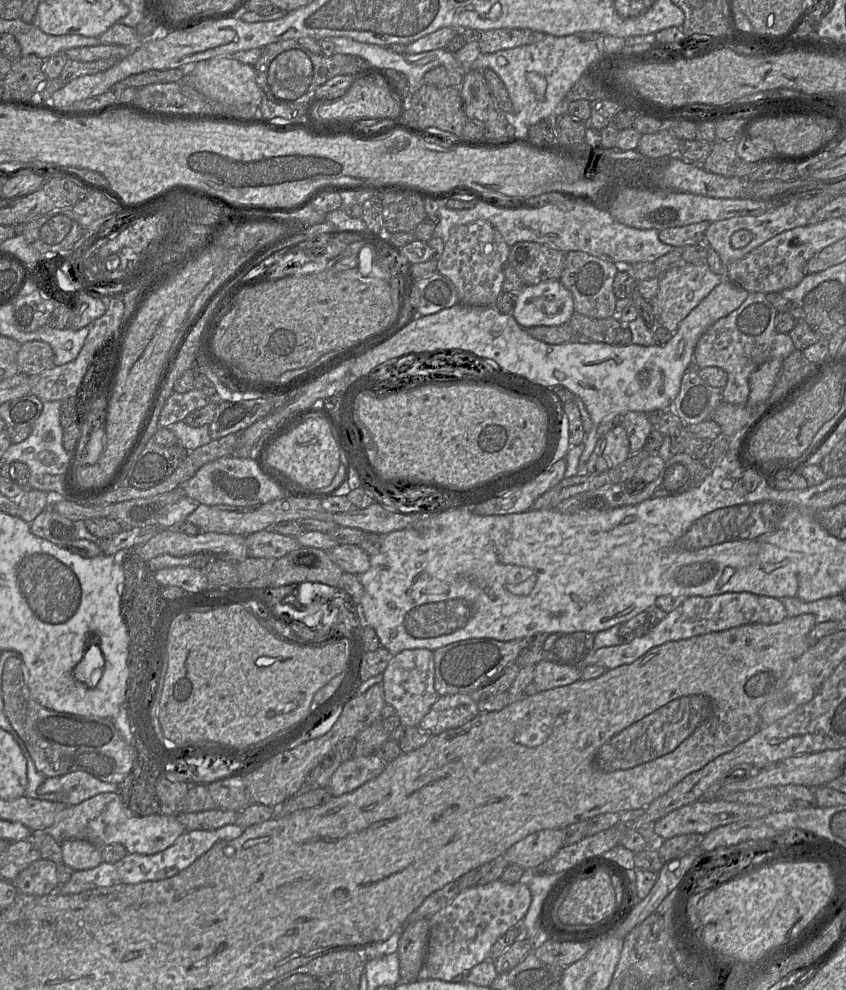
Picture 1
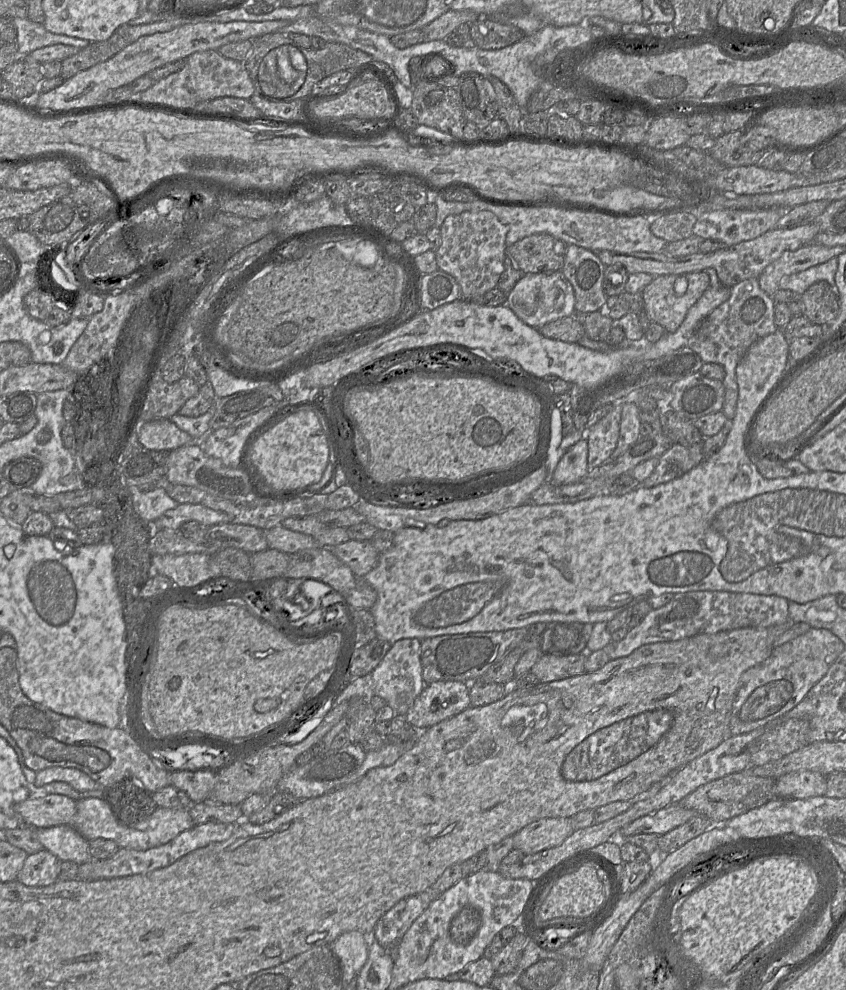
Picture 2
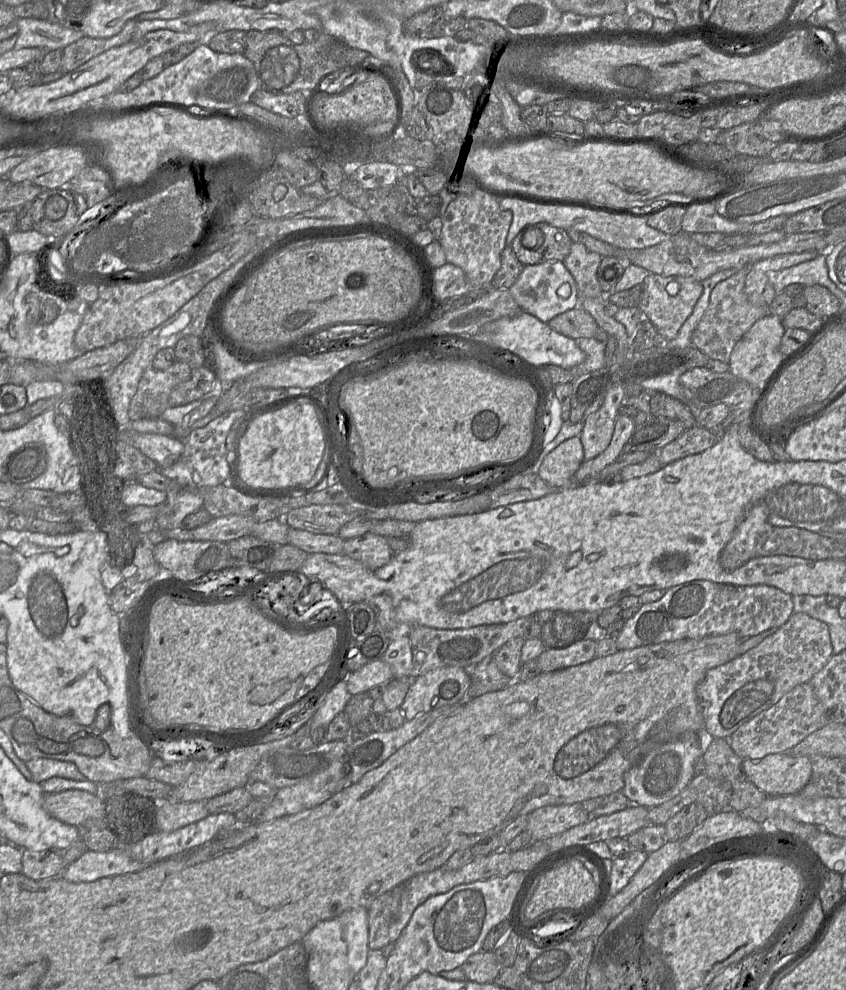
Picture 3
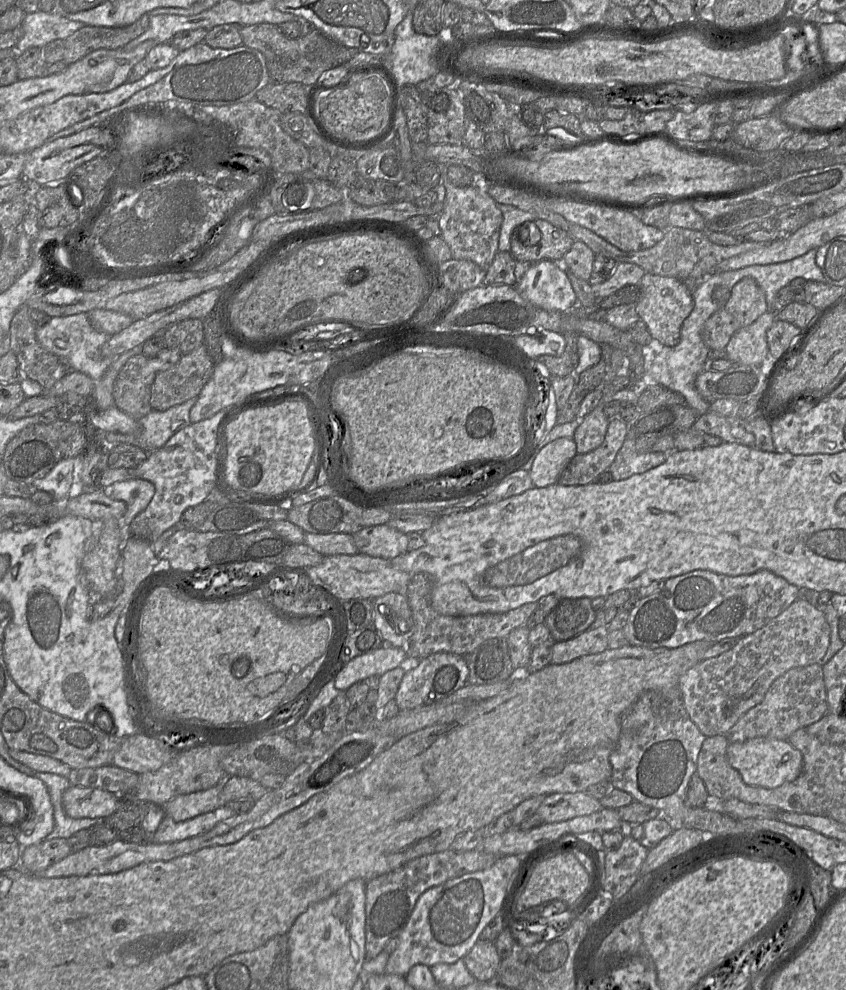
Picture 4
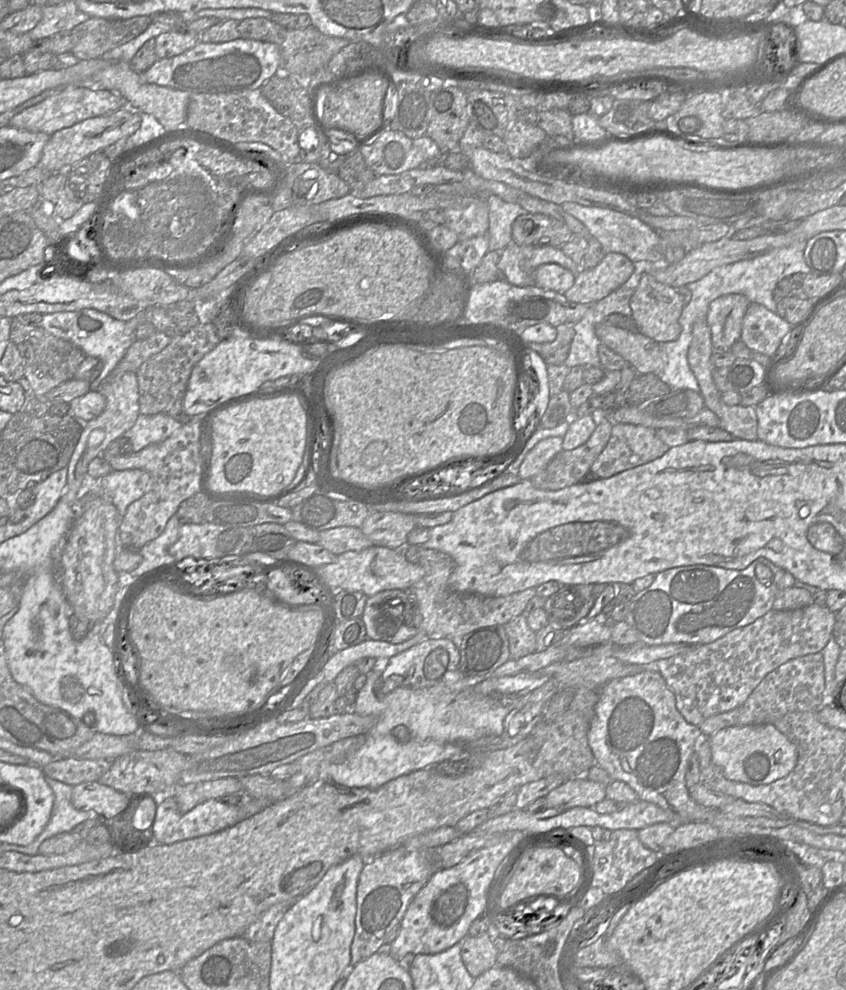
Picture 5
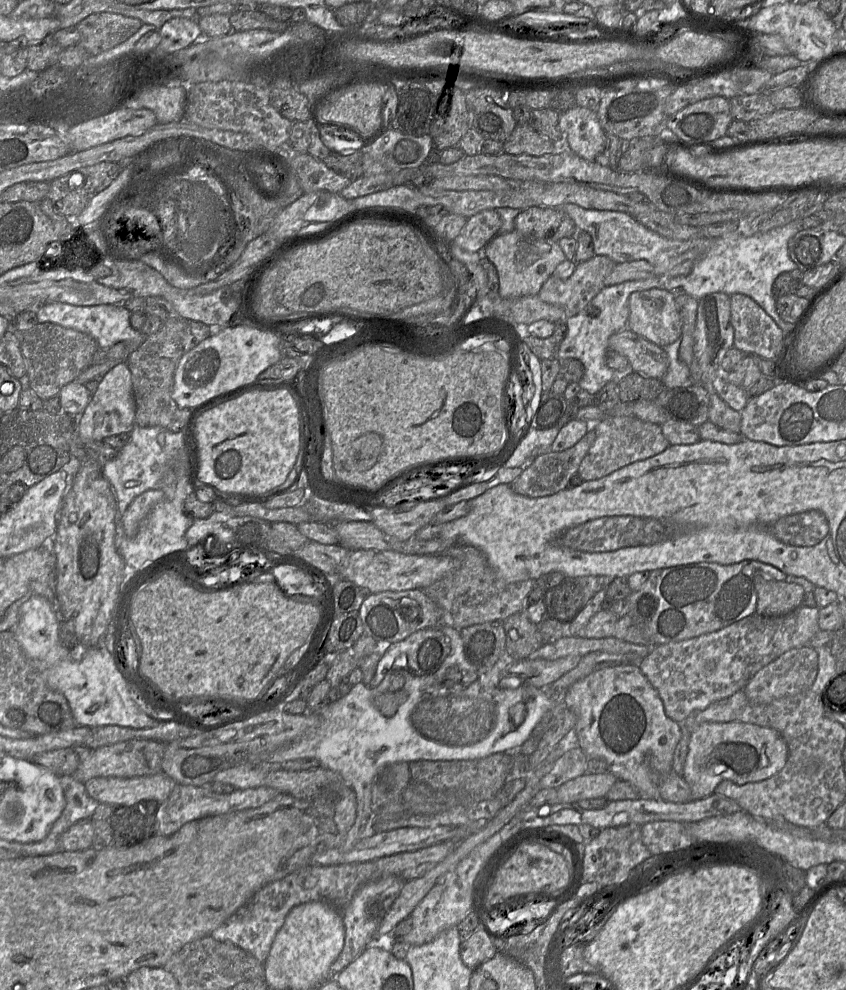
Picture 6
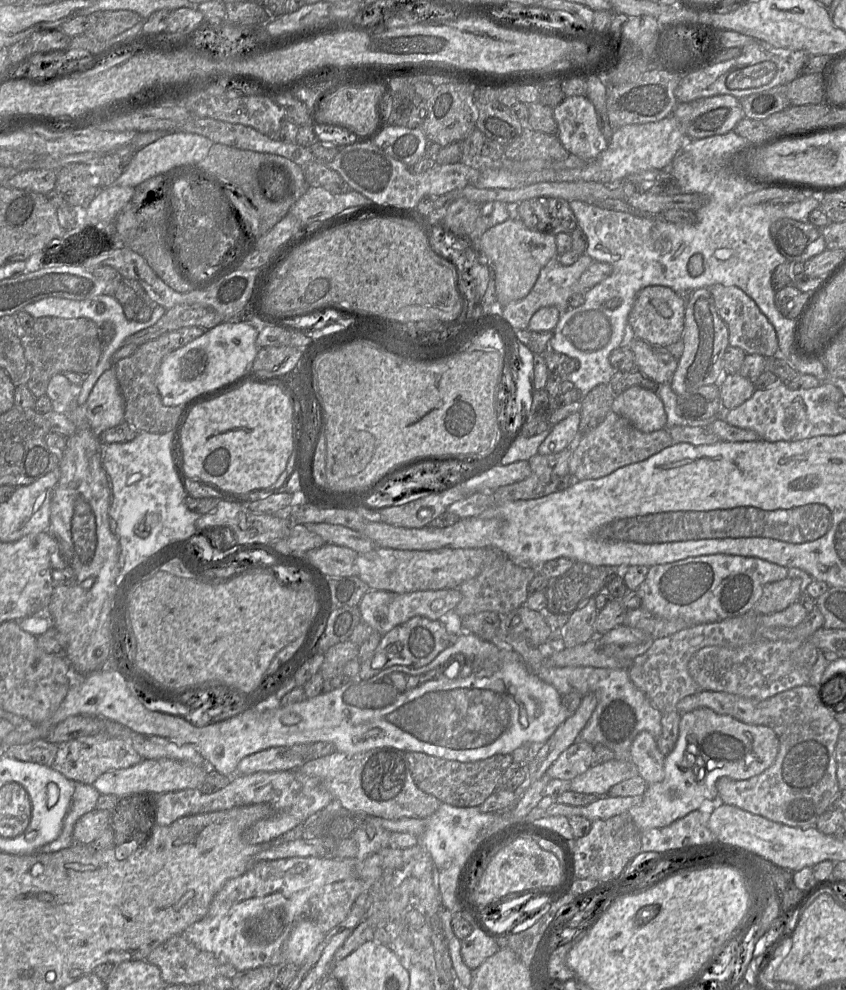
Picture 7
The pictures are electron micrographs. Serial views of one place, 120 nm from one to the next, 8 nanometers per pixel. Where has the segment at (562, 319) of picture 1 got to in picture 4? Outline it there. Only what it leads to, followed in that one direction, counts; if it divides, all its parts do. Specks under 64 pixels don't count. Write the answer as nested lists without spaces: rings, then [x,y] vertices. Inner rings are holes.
[[[541,260],[531,264],[514,287],[525,300],[549,311],[569,312],[577,302],[562,261]]]

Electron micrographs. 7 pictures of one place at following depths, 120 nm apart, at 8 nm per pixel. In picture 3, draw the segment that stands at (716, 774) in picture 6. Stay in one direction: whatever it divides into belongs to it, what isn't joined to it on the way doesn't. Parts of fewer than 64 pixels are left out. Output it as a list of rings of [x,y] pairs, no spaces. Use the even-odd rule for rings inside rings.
[[[790,752],[769,754],[760,759],[742,759],[742,771],[767,797],[798,794],[808,783],[812,774],[810,757],[795,756]]]

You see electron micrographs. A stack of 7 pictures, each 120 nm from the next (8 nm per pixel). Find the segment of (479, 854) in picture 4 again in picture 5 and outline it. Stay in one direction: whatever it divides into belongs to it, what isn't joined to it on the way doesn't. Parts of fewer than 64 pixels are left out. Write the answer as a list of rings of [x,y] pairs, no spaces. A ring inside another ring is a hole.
[[[396,847],[366,859],[357,885],[355,934],[351,944],[352,966],[377,953],[389,934],[399,927],[409,904],[436,871],[430,851],[408,851]]]

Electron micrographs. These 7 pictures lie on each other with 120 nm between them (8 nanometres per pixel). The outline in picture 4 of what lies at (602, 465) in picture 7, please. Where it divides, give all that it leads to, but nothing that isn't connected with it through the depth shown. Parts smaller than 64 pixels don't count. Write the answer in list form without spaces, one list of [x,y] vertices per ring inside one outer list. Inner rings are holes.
[[[626,437],[608,471],[612,480],[621,481],[662,465],[667,457],[660,452],[639,452],[635,441]]]

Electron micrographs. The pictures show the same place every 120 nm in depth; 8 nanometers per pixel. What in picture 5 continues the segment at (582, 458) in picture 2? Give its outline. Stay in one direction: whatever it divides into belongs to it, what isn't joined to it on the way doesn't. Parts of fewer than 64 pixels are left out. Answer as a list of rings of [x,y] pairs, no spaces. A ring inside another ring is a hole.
[[[551,436],[538,442],[526,455],[519,468],[520,479],[530,480],[542,471],[563,448],[563,437]]]

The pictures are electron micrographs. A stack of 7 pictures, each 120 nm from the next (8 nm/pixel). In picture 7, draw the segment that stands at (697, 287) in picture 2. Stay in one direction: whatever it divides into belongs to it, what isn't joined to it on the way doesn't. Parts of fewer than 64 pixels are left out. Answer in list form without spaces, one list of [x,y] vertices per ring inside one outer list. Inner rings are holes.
[[[647,286],[636,294],[633,307],[629,313],[630,336],[668,347],[681,338],[684,330],[684,315],[684,295],[678,294],[666,286]]]

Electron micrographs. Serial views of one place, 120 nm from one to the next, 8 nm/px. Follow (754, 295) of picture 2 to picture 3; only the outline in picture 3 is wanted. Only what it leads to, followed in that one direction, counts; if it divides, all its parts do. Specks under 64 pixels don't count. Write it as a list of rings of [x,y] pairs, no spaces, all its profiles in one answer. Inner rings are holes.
[[[743,267],[728,279],[719,282],[712,290],[708,307],[694,330],[691,345],[710,359],[728,364],[736,343],[759,319],[769,313],[769,307],[752,304],[744,291],[749,267]]]

